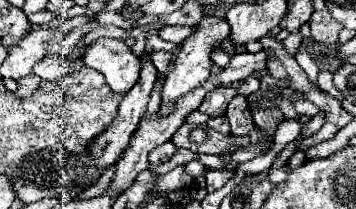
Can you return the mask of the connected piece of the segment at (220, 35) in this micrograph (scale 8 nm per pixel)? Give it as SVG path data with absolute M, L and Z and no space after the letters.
M203 17L197 25L197 31L183 41L183 47L181 51L177 53L177 59L173 61L173 67L171 71L167 73L165 77L165 85L163 85L163 107L161 107L161 113L165 115L165 111L171 111L173 107L173 101L179 99L181 95L189 93L193 87L197 87L197 83L205 83L205 79L211 75L211 51L213 51L213 45L221 45L223 39L229 37L229 29L227 29L227 21L223 19L217 19L217 17Z

